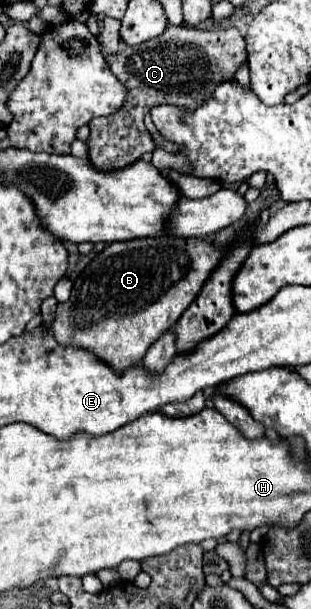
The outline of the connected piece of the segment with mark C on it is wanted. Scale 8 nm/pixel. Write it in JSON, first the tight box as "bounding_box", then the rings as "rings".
{"bounding_box":[89,17,245,171],"rings":[[[105,17],[103,31],[99,33],[99,45],[105,61],[109,63],[113,75],[127,87],[127,97],[123,107],[107,117],[97,117],[89,123],[89,163],[99,171],[123,169],[143,153],[153,151],[155,143],[143,125],[145,113],[153,105],[171,103],[185,109],[195,109],[201,105],[219,81],[233,79],[237,67],[245,61],[245,41],[237,29],[227,31],[201,31],[195,27],[167,27],[157,39],[141,45],[127,45],[120,35],[121,21]]]}

